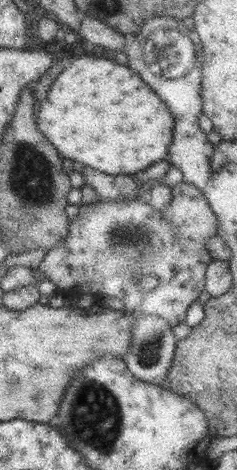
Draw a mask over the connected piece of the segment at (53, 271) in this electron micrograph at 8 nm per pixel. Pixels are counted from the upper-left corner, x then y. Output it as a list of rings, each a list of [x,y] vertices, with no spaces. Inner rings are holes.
[[[183,181],[170,188],[171,199],[162,212],[154,210],[146,196],[125,201],[102,202],[78,206],[78,213],[68,221],[68,234],[60,244],[48,249],[38,264],[38,269],[45,279],[59,289],[84,286],[91,288],[91,293],[101,293],[105,299],[115,298],[122,301],[123,311],[132,318],[142,315],[156,315],[163,318],[172,328],[184,323],[186,311],[191,302],[195,302],[204,289],[204,274],[210,255],[205,249],[208,237],[216,235],[217,220],[207,205],[204,195],[192,185]],[[145,273],[155,276],[159,285],[149,291],[135,285]]]

